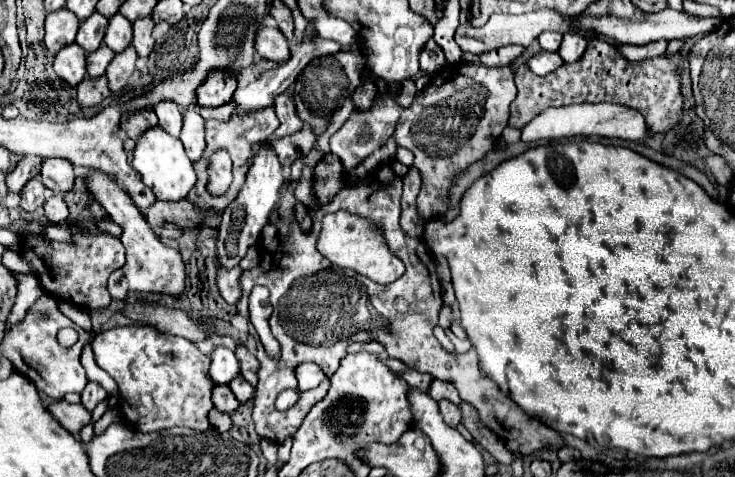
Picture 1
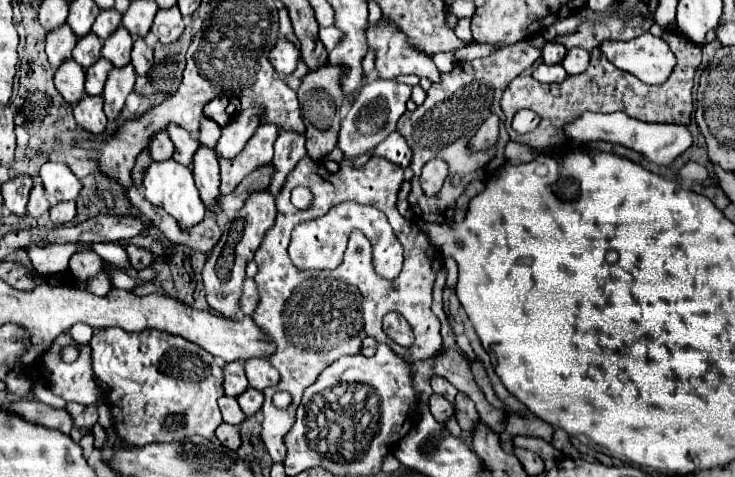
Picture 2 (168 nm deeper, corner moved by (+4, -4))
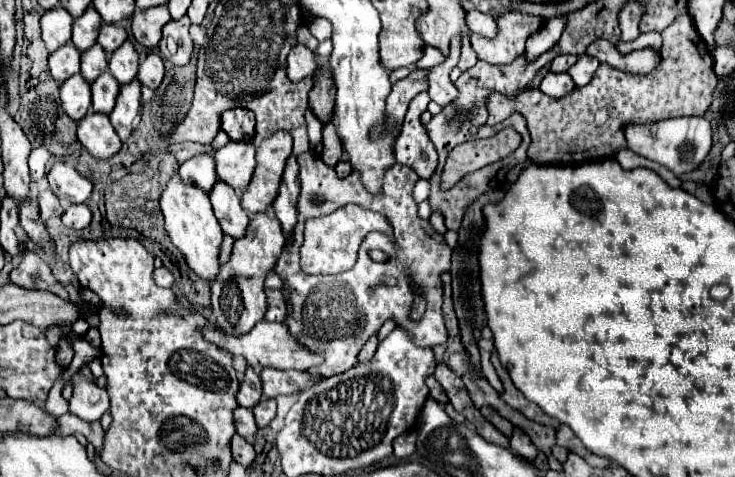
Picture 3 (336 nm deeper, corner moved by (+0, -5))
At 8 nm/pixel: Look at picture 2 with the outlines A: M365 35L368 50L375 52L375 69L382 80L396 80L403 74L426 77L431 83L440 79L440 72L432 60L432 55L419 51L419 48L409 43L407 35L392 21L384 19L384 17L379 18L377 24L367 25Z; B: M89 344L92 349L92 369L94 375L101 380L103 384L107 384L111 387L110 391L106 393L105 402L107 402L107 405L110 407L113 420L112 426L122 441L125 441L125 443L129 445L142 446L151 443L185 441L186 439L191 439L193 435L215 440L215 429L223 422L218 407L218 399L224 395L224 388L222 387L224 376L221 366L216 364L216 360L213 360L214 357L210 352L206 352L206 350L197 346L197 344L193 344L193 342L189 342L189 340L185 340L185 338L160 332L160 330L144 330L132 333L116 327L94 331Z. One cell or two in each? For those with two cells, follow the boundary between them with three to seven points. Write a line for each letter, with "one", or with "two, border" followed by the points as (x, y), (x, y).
A: one
B: one

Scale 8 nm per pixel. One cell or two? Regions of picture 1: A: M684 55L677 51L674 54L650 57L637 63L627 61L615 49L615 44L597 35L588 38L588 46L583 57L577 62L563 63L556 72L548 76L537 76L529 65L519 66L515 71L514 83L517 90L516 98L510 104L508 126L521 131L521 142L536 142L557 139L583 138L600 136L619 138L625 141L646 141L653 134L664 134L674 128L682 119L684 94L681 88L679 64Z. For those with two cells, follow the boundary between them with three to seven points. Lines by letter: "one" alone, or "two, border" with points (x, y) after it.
A: two, border (521, 131), (546, 107), (581, 102), (613, 102), (633, 107), (644, 119), (651, 135)

